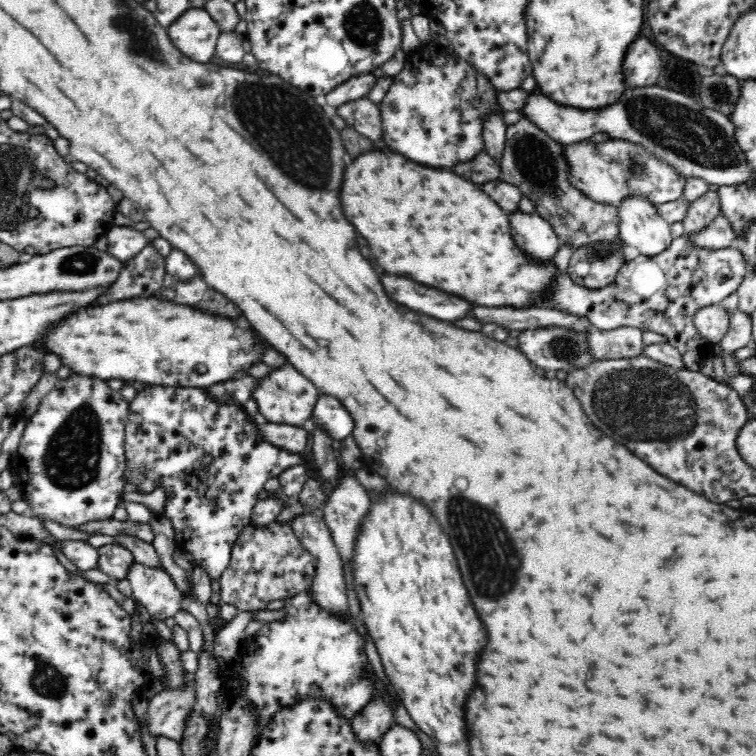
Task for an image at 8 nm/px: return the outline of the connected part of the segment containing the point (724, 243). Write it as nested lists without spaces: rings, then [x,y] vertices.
[[[722,214],[718,215],[705,229],[688,235],[692,246],[707,248],[708,250],[718,250],[728,248],[738,240],[730,223]]]

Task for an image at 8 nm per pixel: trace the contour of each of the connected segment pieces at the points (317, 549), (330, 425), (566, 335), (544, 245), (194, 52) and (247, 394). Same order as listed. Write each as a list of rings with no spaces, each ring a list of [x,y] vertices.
[[[303,513],[294,517],[289,523],[293,528],[295,536],[298,537],[303,544],[303,547],[316,559],[317,571],[314,572],[312,584],[310,584],[308,589],[308,591],[312,591],[314,601],[324,607],[324,609],[330,611],[330,613],[344,615],[344,617],[350,614],[346,596],[346,583],[343,577],[345,564],[338,554],[332,533],[324,518],[320,518],[314,514]]]
[[[321,394],[316,400],[312,419],[308,427],[320,426],[330,437],[336,440],[350,437],[354,431],[354,420],[350,411],[340,399]]]
[[[558,327],[538,328],[534,330],[521,331],[518,339],[518,350],[523,353],[534,367],[544,368],[544,370],[574,370],[588,366],[592,361],[596,361],[590,355],[588,349],[588,339],[590,330],[586,332],[574,332]]]
[[[520,210],[510,214],[510,226],[514,240],[522,250],[534,260],[550,260],[554,258],[562,241],[558,238],[552,224],[537,212],[524,213]]]
[[[189,8],[166,27],[170,40],[193,61],[210,63],[221,32],[212,15],[202,8]]]
[[[244,374],[233,380],[218,382],[218,384],[202,389],[204,389],[214,401],[223,403],[224,401],[230,400],[230,403],[244,407],[246,401],[252,398],[254,388],[256,388],[258,384],[260,384],[259,378]]]

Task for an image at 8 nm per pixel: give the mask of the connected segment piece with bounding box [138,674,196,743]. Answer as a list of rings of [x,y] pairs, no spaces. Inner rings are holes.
[[[185,676],[185,685],[175,689],[163,689],[152,697],[146,707],[146,718],[138,720],[140,732],[147,728],[155,736],[182,742],[184,728],[190,712],[196,704],[194,676]]]

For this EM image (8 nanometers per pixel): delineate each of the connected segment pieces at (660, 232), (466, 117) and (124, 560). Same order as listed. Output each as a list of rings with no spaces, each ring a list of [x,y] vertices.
[[[631,196],[619,204],[619,238],[644,256],[656,256],[672,244],[671,224],[656,212],[656,204]]]
[[[423,43],[406,55],[404,66],[378,105],[383,146],[434,168],[452,168],[485,150],[482,123],[486,113],[500,110],[496,89],[470,62]]]
[[[106,544],[97,549],[99,550],[97,568],[116,580],[126,579],[130,566],[136,564],[132,552],[120,544]]]

